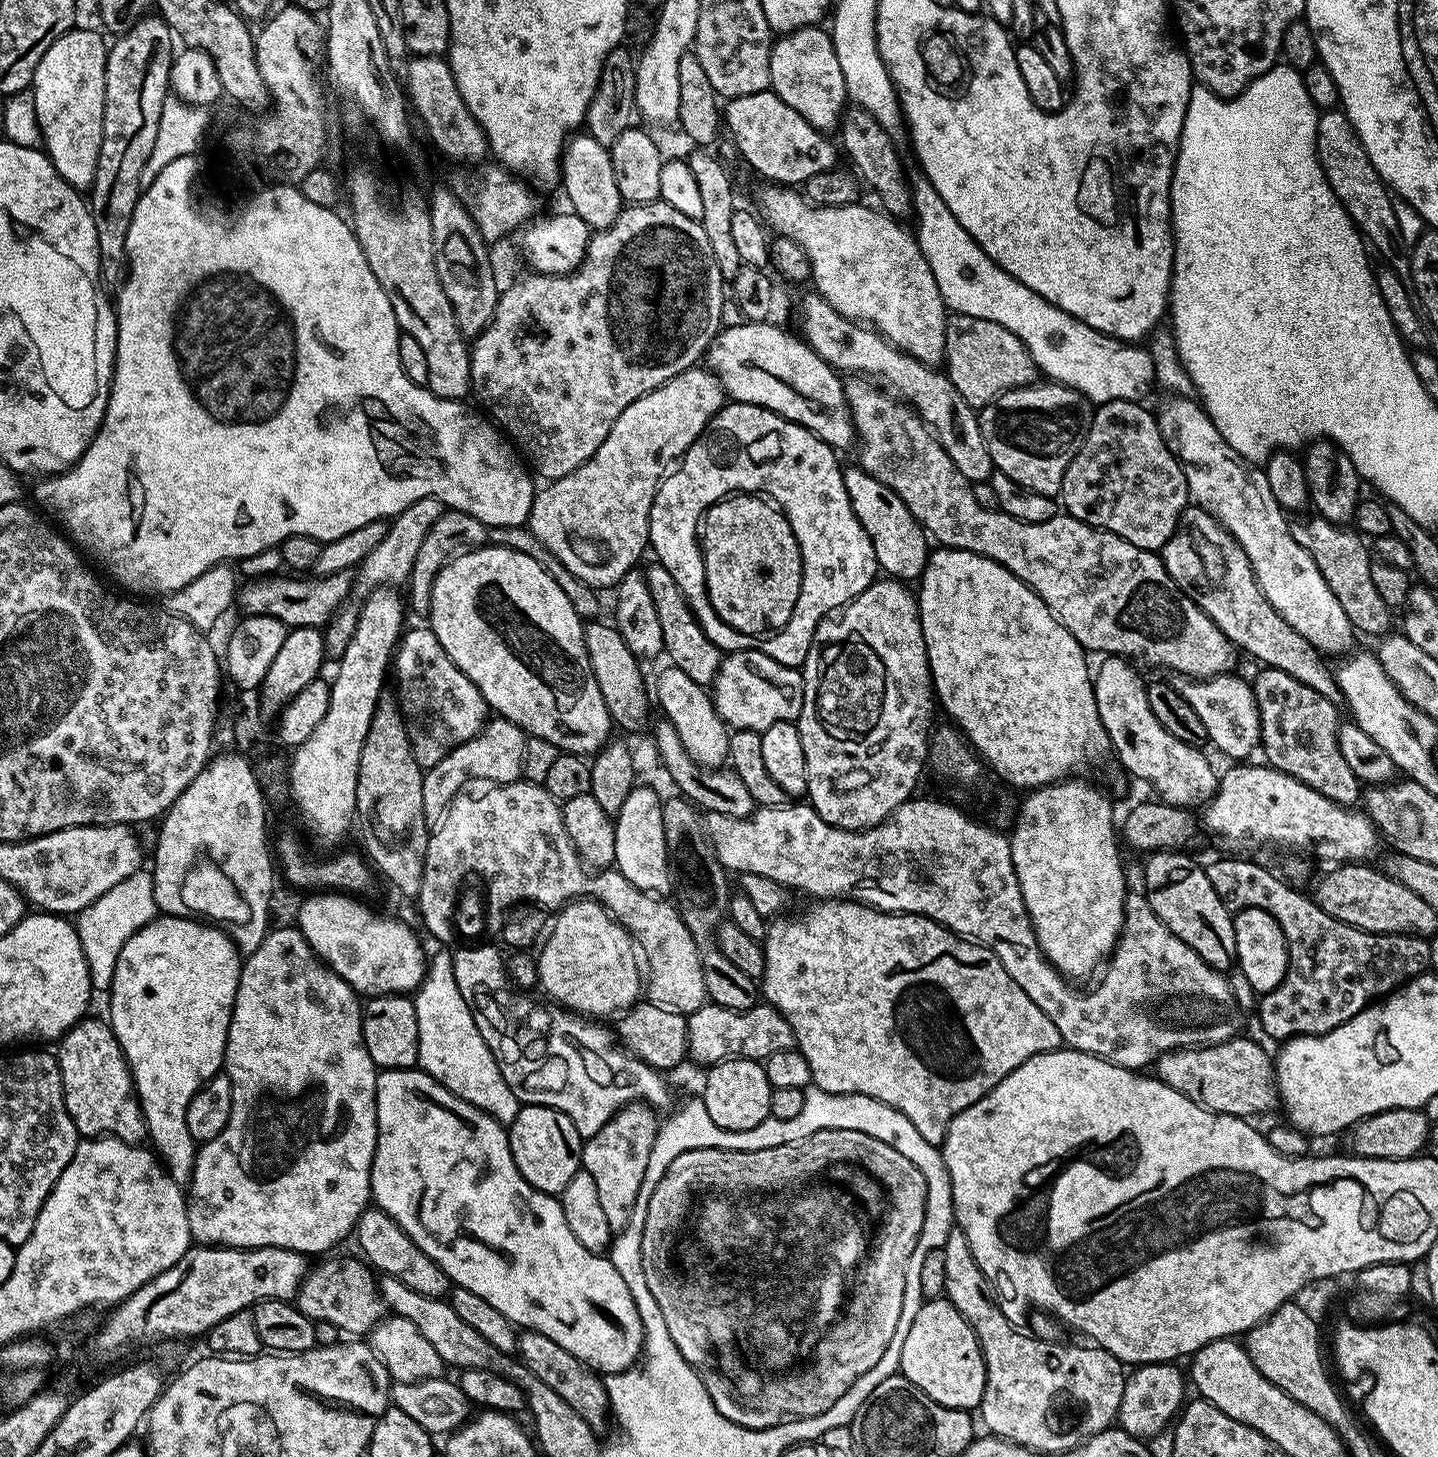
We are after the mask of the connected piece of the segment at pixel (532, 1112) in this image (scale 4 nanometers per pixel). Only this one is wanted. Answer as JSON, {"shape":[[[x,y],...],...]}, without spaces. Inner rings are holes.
{"shape":[[[526,1104],[521,1107],[514,1122],[507,1125],[506,1131],[512,1157],[522,1178],[526,1178],[526,1182],[530,1182],[530,1186],[537,1188],[539,1192],[559,1194],[570,1182],[570,1178],[574,1178],[574,1174],[581,1171],[582,1137],[574,1122],[566,1118],[566,1114],[546,1106]]]}

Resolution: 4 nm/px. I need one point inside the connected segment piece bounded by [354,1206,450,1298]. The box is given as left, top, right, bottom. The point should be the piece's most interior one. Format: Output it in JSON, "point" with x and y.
{"point":[383,1244]}

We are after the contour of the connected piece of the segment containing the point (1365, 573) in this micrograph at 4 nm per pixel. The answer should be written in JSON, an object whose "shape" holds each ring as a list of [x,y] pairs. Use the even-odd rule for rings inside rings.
{"shape":[[[1315,514],[1309,516],[1309,520],[1296,518],[1289,523],[1288,529],[1294,542],[1298,542],[1298,546],[1310,554],[1310,558],[1314,558],[1314,566],[1318,566],[1322,578],[1326,578],[1326,586],[1334,590],[1334,598],[1338,598],[1342,610],[1346,610],[1346,618],[1350,618],[1353,629],[1357,633],[1365,632],[1368,636],[1376,636],[1375,638],[1383,637],[1389,631],[1388,623],[1391,622],[1393,613],[1386,602],[1382,602],[1370,578],[1374,560],[1369,545],[1351,527],[1332,524]]]}

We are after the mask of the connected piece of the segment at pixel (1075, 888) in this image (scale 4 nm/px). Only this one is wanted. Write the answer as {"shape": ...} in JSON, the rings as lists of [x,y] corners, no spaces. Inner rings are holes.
{"shape":[[[1065,778],[1055,784],[1045,784],[1043,788],[1029,791],[1025,795],[1028,797],[1025,798],[1024,805],[1021,808],[1019,805],[1018,811],[1015,813],[1014,827],[1010,832],[1014,870],[1018,874],[1018,886],[1022,890],[1024,908],[1032,920],[1034,934],[1038,938],[1044,957],[1058,969],[1061,976],[1072,982],[1080,982],[1076,980],[1090,975],[1096,967],[1099,969],[1116,951],[1116,943],[1120,941],[1120,931],[1124,925],[1124,900],[1130,891],[1130,885],[1124,881],[1124,864],[1120,861],[1121,845],[1118,843],[1118,824],[1112,817],[1113,801],[1108,800],[1107,794],[1102,789],[1095,788],[1094,785],[1087,784],[1084,780],[1076,779],[1080,778]]]}

